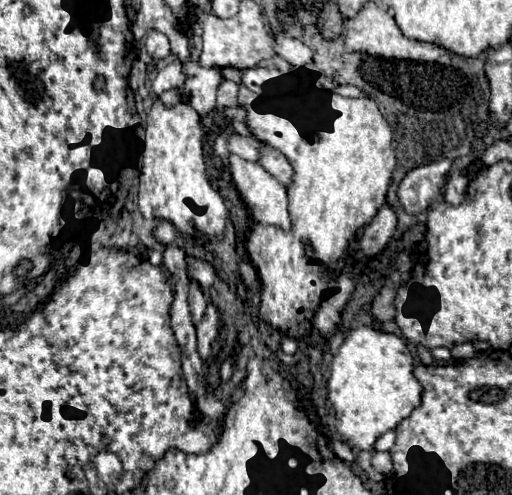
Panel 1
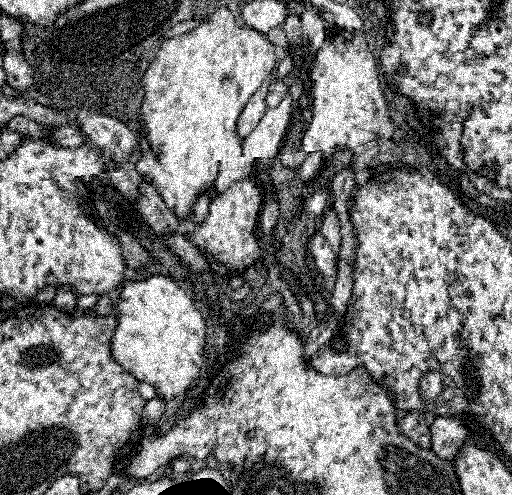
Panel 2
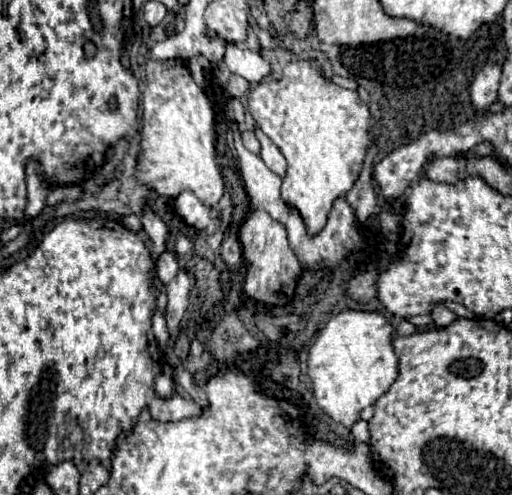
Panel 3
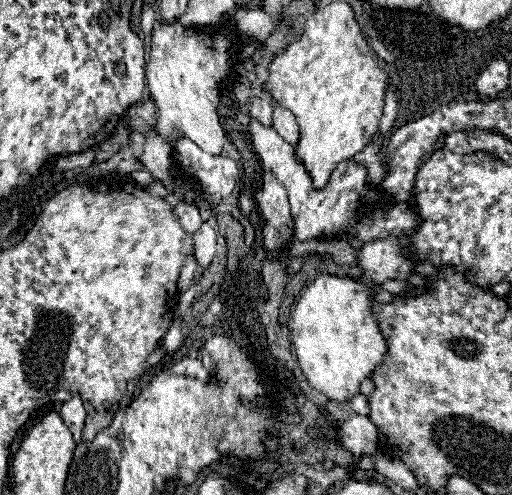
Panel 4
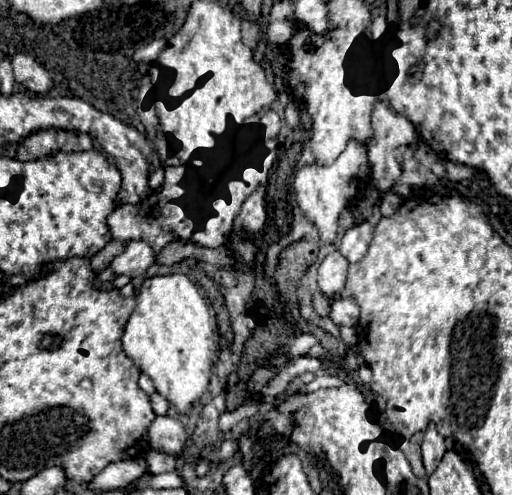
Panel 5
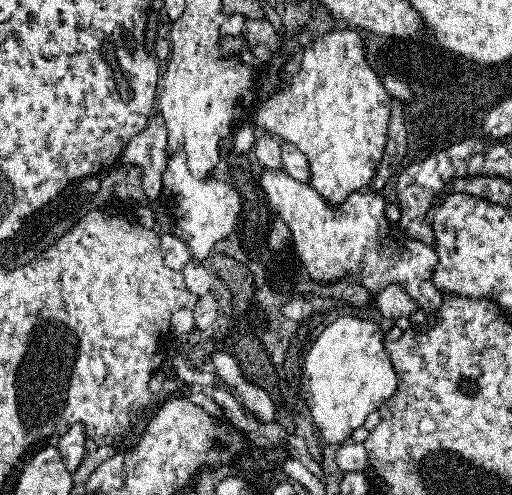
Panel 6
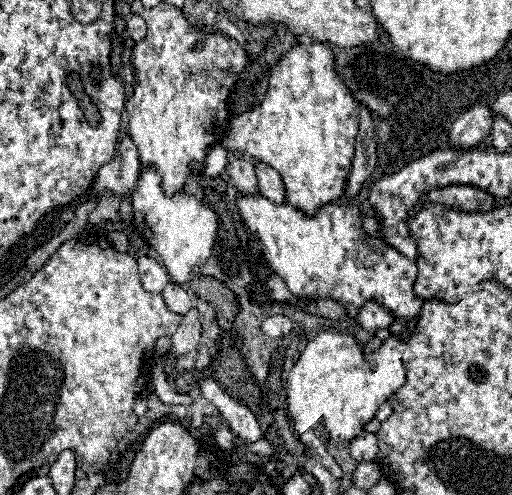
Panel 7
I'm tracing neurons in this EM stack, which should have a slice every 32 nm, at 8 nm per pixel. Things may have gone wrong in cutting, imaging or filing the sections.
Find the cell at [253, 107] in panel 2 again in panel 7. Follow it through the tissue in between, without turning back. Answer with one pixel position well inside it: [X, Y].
[271, 184]

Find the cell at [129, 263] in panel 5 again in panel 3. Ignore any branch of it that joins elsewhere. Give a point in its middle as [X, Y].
[470, 246]

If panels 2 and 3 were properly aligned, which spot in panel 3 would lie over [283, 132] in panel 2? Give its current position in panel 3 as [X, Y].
[242, 174]

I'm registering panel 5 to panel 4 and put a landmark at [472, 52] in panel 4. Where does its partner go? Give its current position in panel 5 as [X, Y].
[47, 44]

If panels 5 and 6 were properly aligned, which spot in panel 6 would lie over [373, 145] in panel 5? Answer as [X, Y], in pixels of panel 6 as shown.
[161, 163]

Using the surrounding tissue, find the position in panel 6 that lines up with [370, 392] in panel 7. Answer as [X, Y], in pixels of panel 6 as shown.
[362, 401]

